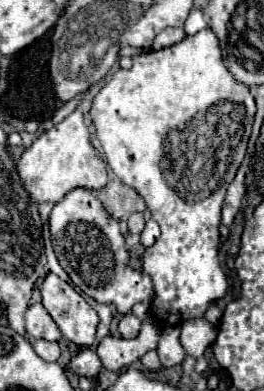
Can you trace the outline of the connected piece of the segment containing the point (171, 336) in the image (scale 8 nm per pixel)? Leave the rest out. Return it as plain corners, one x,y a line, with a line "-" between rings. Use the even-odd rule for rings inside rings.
179,325
167,327
159,339
157,353
165,367
180,364
186,357
185,349
181,347
181,341
179,341
179,331
181,331

